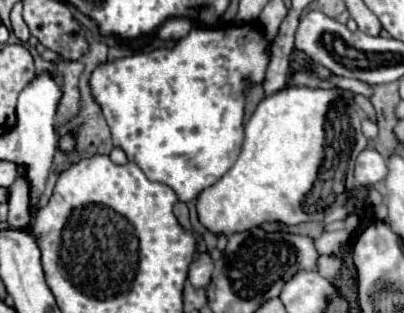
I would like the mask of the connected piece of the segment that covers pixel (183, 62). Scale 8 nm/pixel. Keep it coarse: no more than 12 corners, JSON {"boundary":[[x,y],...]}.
{"boundary":[[195,26],[89,84],[149,180],[195,200],[239,156],[265,30]]}

